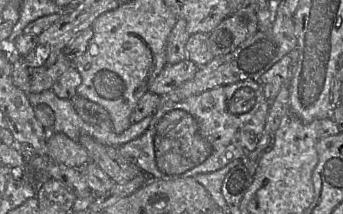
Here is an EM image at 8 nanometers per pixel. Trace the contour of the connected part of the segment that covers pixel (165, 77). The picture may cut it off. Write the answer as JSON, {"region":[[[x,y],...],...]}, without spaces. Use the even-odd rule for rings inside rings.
{"region":[[[185,59],[173,65],[165,65],[149,86],[149,91],[157,94],[166,94],[182,83],[192,79],[199,66],[189,59]]]}

